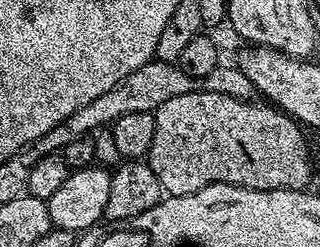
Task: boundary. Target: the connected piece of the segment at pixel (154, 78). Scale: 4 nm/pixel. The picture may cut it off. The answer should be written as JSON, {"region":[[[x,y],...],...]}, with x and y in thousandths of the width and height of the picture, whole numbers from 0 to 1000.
{"region":[[[488,235],[450,267],[438,267],[413,300],[400,300],[400,312],[388,316],[384,332],[366,336],[350,364],[338,364],[334,377],[319,381],[275,425],[256,429],[250,445],[238,445],[225,474],[206,478],[200,494],[166,514],[147,543],[138,543],[134,559],[119,559],[106,575],[106,599],[119,599],[119,615],[131,615],[134,640],[178,628],[191,619],[200,591],[238,575],[256,551],[272,551],[306,522],[347,506],[394,457],[481,453],[513,413],[525,413],[528,397],[556,397],[572,381],[616,368],[713,381],[716,393],[778,409],[803,385],[800,356],[741,263],[706,267],[706,259],[688,259],[619,328],[594,304],[575,300],[553,263],[513,255]]]}

